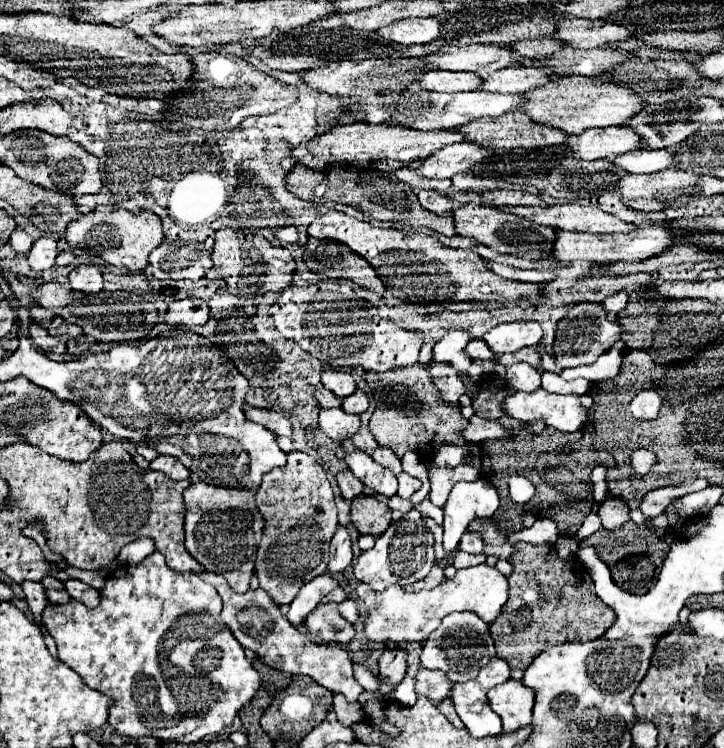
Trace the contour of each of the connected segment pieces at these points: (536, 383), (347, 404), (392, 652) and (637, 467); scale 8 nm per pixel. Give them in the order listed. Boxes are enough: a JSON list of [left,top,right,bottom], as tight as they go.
[[507,362,541,392],[341,390,369,414],[379,648,407,684],[631,448,657,478]]

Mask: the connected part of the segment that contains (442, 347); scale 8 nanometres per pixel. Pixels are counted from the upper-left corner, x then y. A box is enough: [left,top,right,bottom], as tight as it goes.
[433,330,473,374]

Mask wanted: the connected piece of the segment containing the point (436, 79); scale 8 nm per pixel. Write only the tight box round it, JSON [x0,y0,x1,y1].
[419,70,483,92]

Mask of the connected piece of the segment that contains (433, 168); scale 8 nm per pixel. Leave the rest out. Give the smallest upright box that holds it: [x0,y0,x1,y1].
[417,142,495,178]

